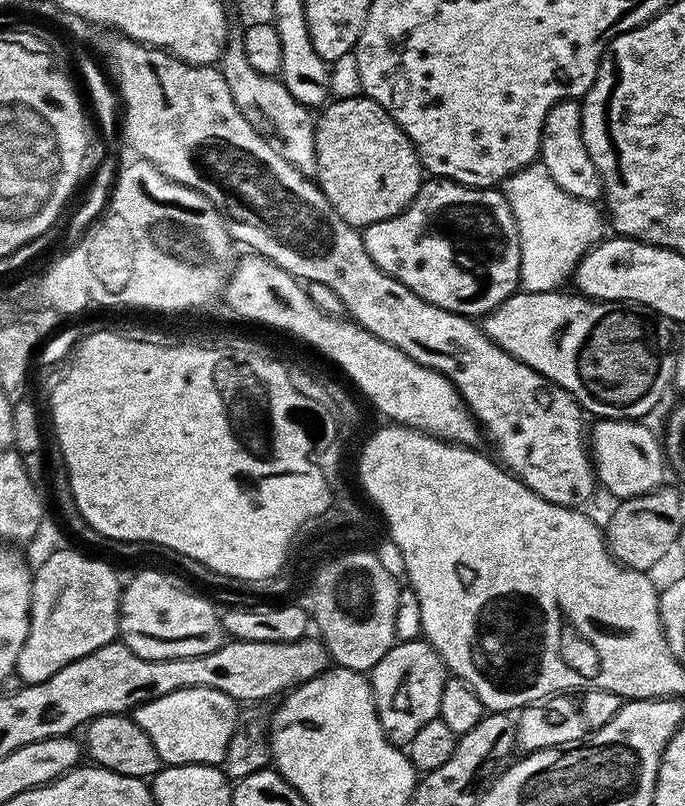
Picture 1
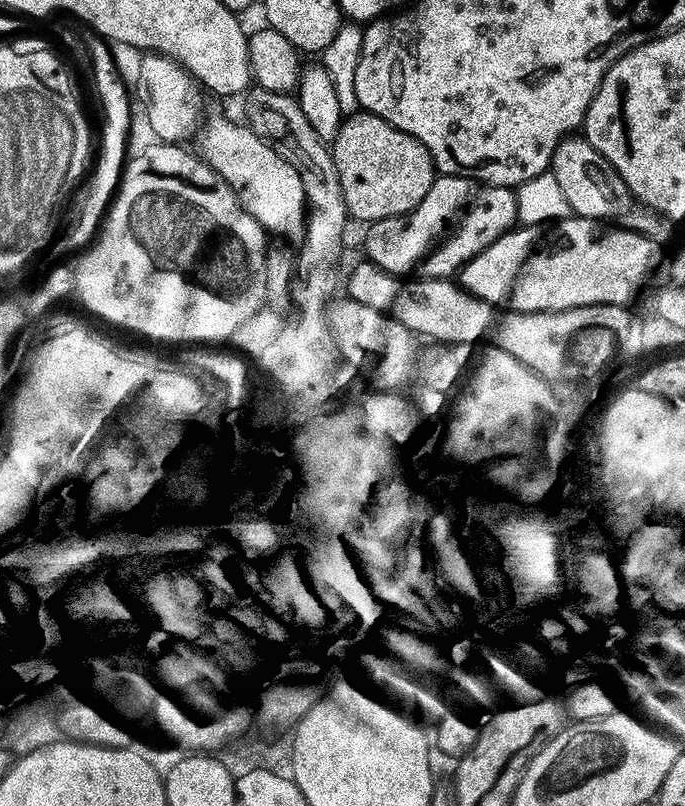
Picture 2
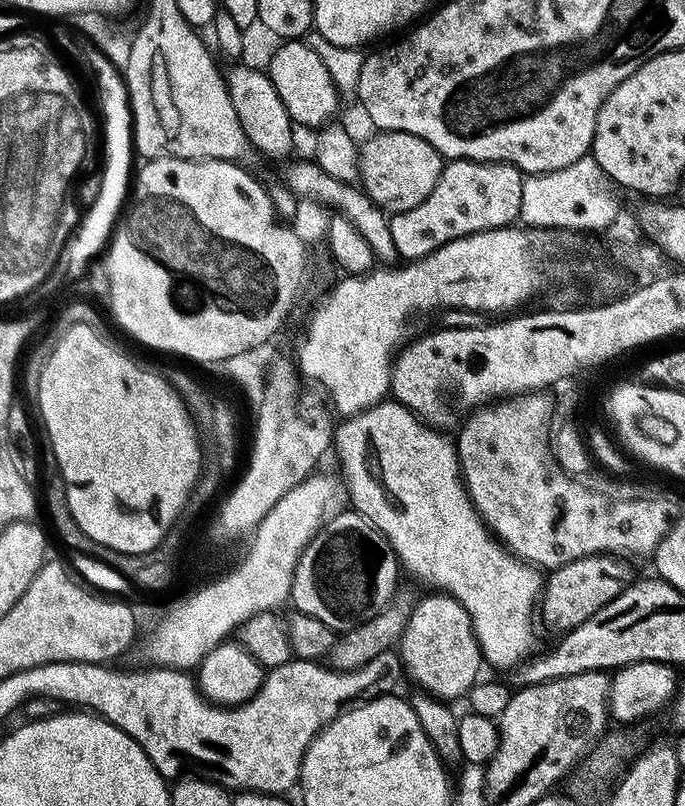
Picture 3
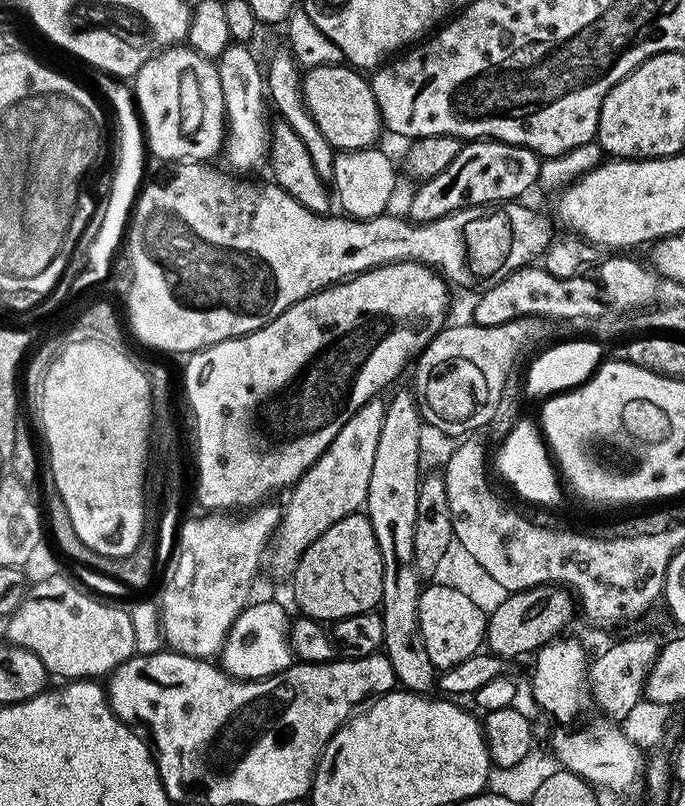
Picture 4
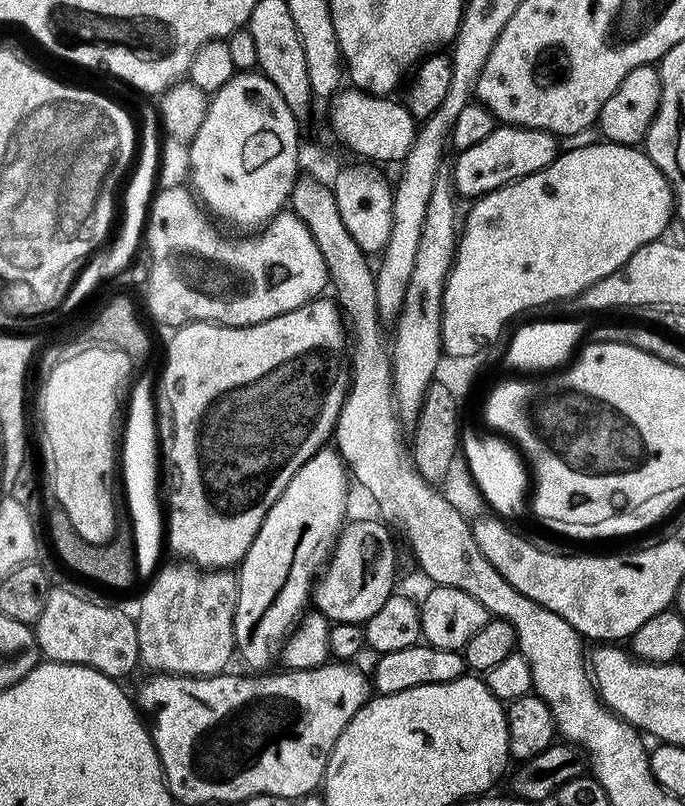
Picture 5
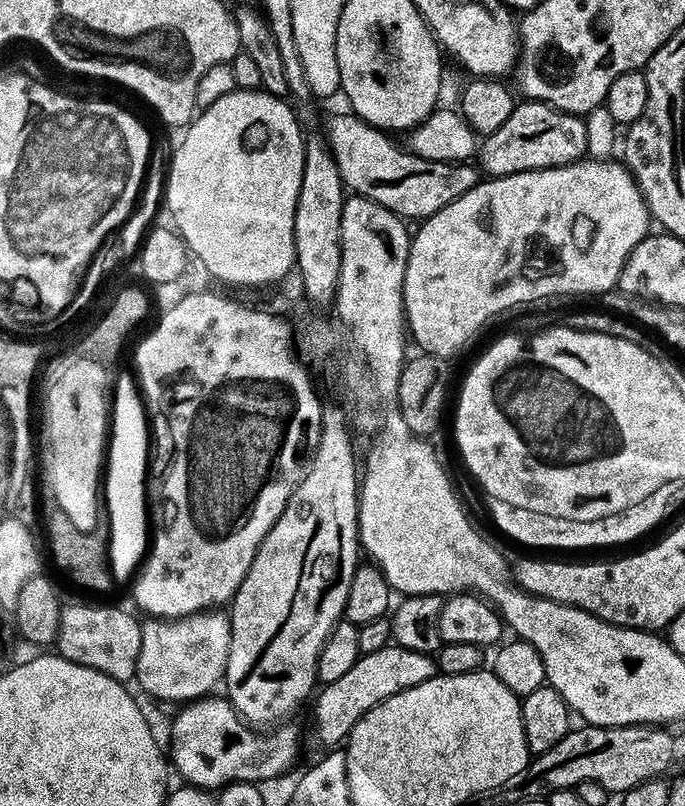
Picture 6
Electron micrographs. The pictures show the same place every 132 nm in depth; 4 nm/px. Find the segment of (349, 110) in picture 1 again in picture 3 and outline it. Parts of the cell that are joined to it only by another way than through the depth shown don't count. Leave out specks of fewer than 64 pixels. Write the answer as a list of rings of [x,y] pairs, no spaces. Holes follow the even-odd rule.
[[[404,131],[376,134],[373,144],[359,145],[360,175],[364,193],[380,208],[391,213],[405,212],[425,201],[437,185],[444,165],[443,157],[430,142]],[[364,180],[364,181],[363,181]]]

